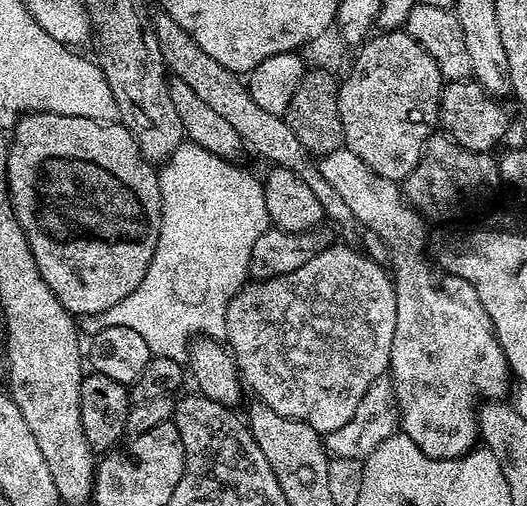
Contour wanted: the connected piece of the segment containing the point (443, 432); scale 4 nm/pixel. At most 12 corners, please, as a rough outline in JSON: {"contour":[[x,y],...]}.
{"contour":[[344,148],[317,167],[389,249],[400,433],[427,458],[479,442],[507,356],[426,219]]}

